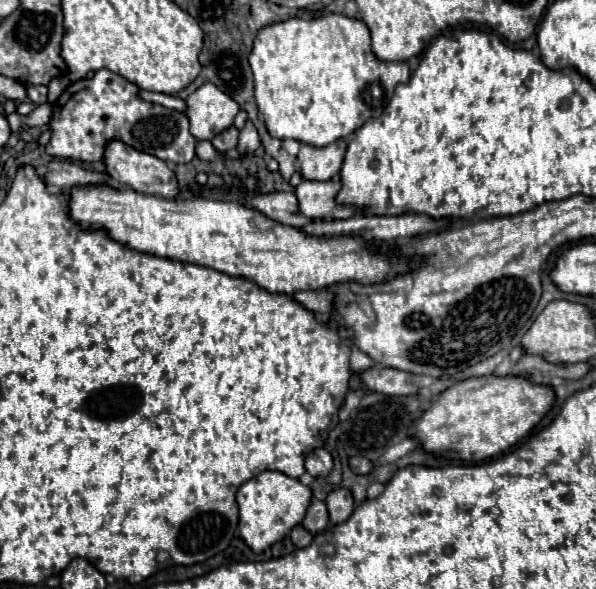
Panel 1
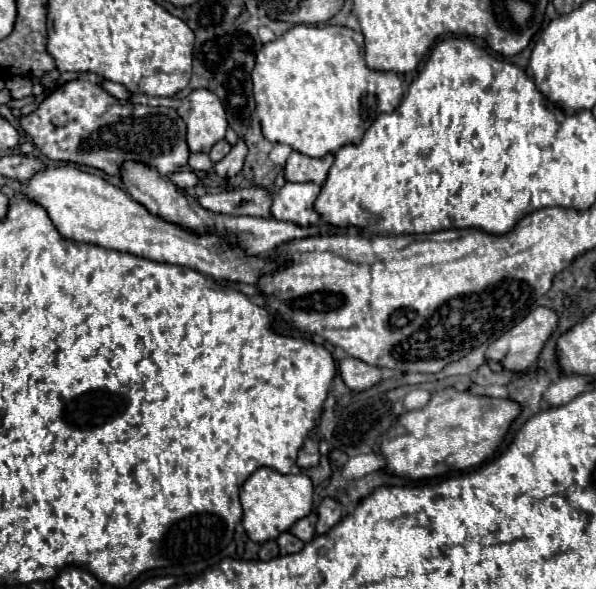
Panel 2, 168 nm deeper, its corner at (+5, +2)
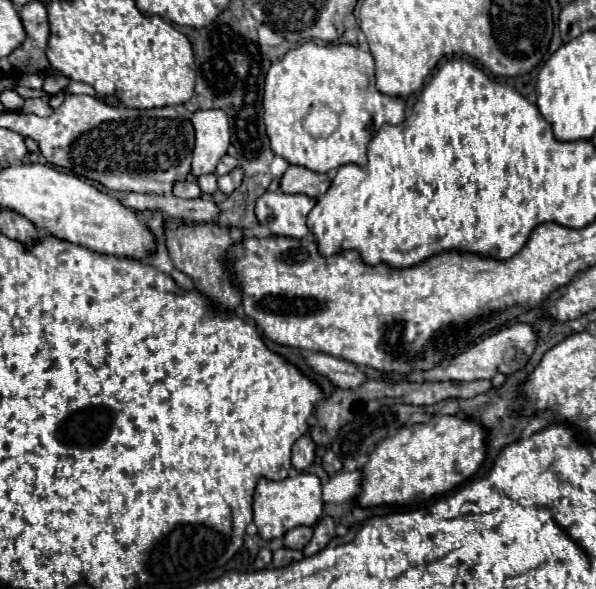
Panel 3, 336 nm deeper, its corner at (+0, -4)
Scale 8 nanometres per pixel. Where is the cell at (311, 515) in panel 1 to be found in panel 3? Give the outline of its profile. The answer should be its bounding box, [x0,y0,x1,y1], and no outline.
[284,527,312,549]

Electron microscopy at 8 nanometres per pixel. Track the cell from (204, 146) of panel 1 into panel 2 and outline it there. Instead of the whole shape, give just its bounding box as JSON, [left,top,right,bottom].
[189,153,213,171]

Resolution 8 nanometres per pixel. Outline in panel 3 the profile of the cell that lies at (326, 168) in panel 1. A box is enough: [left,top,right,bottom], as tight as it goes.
[280,165,330,199]

